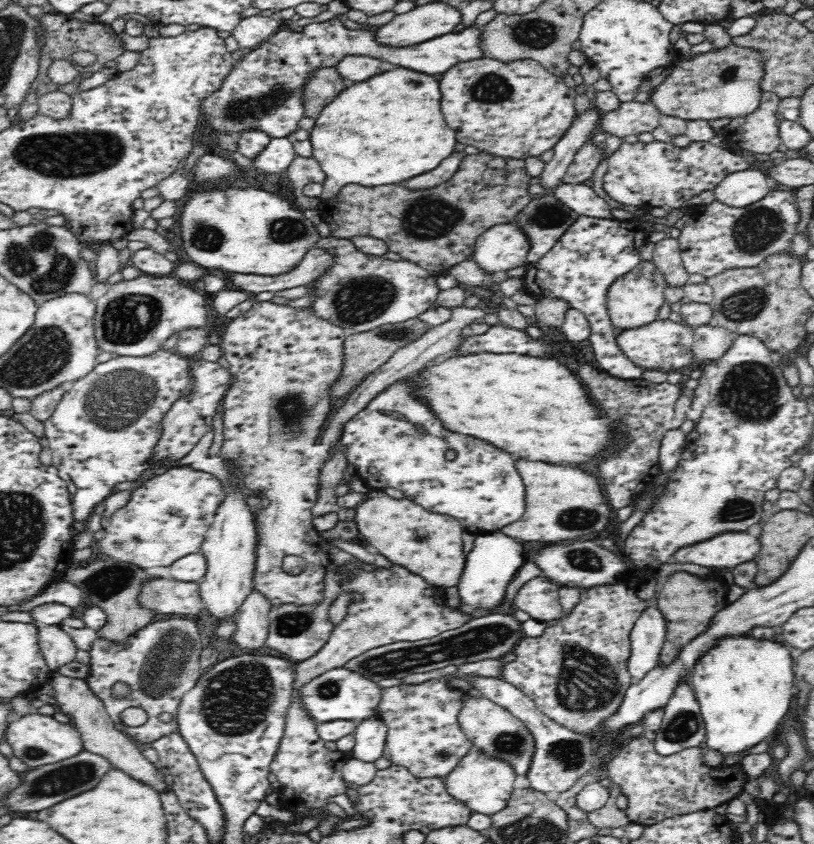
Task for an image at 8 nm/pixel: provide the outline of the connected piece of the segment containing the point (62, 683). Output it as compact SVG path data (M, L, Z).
M54 674L49 679L49 683L53 688L53 695L61 708L61 712L74 720L74 727L80 732L84 751L107 758L120 770L126 770L130 776L150 783L158 792L168 790L164 775L156 768L155 764L152 764L143 755L139 749L139 744L136 745L136 743L131 742L126 733L114 727L115 722L108 714L104 701L100 700L98 695L90 689L85 678L64 677Z

